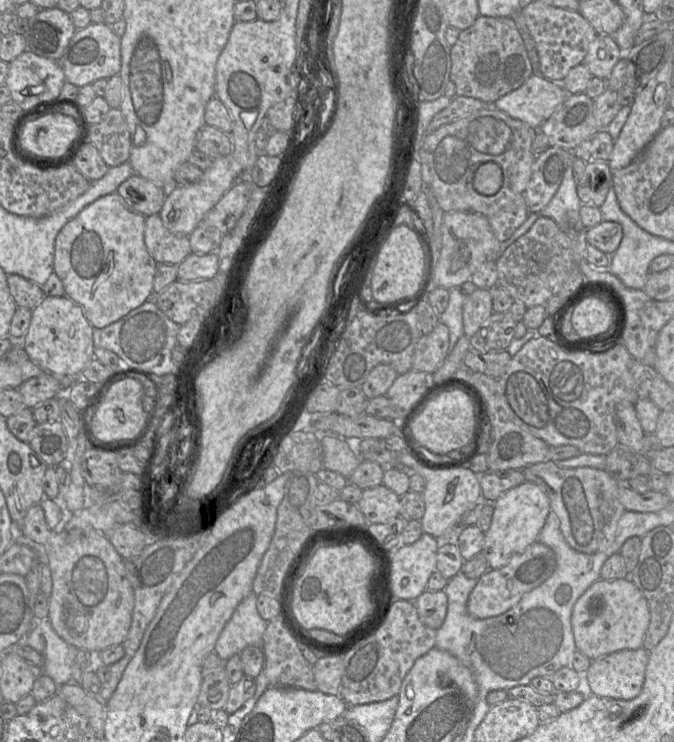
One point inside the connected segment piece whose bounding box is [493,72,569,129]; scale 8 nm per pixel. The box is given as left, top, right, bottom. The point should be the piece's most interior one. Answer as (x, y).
(533, 102)

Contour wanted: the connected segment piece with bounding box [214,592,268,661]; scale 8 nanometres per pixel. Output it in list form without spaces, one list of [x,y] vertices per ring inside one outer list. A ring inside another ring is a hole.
[[[253,592],[246,596],[221,631],[214,651],[223,661],[241,654],[248,646],[263,650],[263,634],[268,622],[260,616],[256,601],[257,595]]]

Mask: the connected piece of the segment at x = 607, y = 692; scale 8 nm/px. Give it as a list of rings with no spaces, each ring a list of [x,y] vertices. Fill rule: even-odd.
[[[643,647],[621,650],[592,661],[587,670],[591,694],[630,700],[643,688],[649,651]]]

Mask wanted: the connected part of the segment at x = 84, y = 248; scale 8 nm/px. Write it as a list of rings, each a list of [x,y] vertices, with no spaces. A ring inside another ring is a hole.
[[[117,193],[100,197],[86,206],[58,233],[55,241],[54,272],[60,278],[65,296],[79,304],[94,329],[102,329],[141,306],[153,293],[157,262],[149,254],[145,241],[146,217],[128,209]]]

